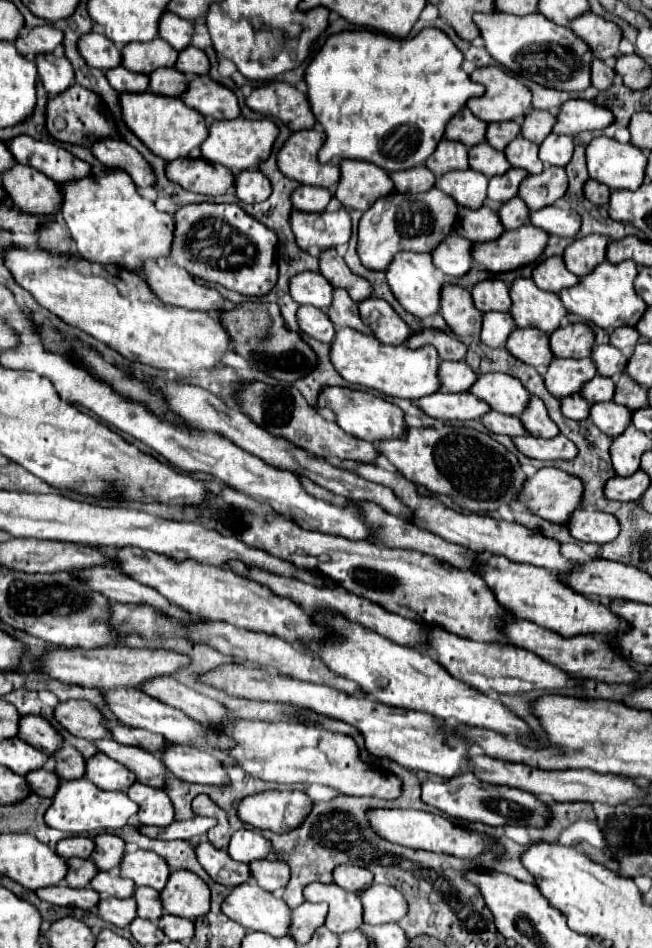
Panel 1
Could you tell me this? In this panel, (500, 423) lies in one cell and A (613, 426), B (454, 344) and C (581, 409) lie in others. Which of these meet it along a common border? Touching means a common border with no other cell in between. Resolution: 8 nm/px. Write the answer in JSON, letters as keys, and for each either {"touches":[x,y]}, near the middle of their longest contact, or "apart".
{"A":"apart","B":"apart","C":"apart"}

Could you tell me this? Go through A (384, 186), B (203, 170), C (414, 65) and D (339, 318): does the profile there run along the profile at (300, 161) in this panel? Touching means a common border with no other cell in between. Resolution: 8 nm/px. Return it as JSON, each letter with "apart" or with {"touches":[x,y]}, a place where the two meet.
{"A":{"touches":[339,173]},"B":"apart","C":{"touches":[320,147]},"D":"apart"}

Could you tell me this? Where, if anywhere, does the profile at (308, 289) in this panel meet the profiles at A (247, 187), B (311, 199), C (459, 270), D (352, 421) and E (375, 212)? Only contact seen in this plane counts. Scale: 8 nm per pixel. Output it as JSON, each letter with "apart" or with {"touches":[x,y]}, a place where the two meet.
{"A":"apart","B":"apart","C":"apart","D":"apart","E":"apart"}

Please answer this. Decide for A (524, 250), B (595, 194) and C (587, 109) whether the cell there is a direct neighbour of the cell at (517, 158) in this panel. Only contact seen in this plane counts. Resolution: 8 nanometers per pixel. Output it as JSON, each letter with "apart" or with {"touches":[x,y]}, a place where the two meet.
{"A":"apart","B":"apart","C":"apart"}

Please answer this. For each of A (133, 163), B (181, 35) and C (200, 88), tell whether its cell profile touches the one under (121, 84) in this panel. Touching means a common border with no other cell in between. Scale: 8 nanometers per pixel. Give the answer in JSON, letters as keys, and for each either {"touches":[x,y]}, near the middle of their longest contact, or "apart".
{"A":"apart","B":"apart","C":"apart"}

